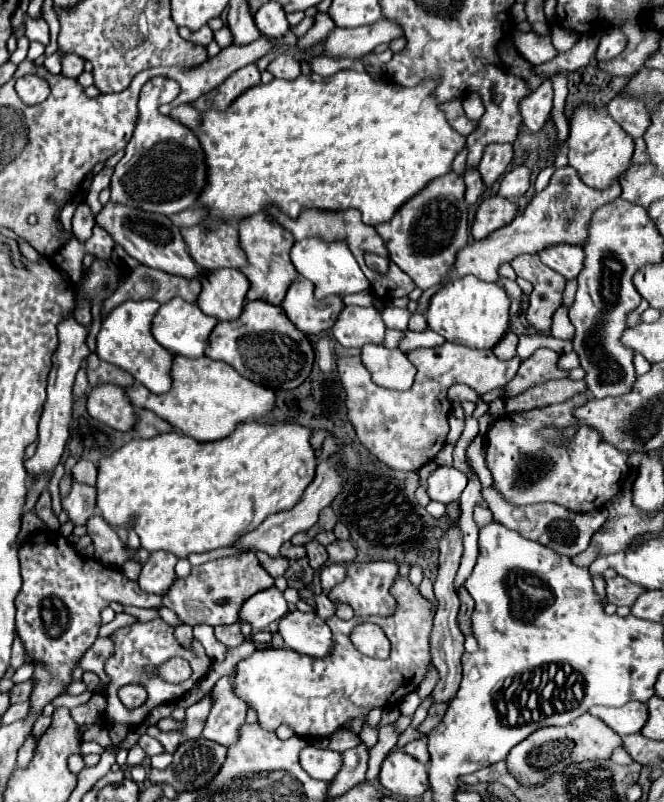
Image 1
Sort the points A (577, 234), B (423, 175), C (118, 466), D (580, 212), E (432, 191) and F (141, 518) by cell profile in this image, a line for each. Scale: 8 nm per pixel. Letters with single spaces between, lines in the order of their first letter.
A D
B
C F
E

